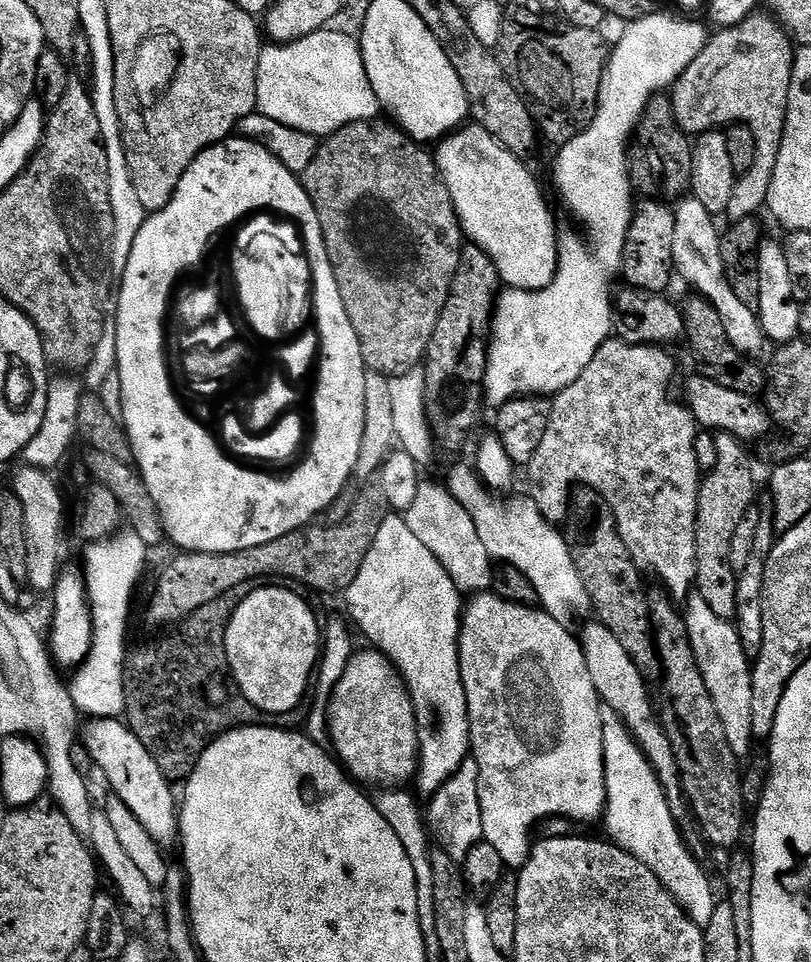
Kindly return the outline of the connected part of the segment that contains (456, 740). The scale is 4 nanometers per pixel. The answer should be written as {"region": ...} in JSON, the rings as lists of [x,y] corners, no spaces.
{"region":[[[389,514],[382,526],[379,527],[378,536],[374,539],[369,553],[366,554],[366,560],[362,563],[362,568],[358,571],[358,576],[354,579],[352,585],[346,591],[348,598],[348,612],[352,615],[351,623],[360,627],[360,632],[368,640],[373,640],[375,651],[384,653],[389,660],[396,666],[396,671],[400,673],[400,677],[408,686],[408,693],[412,696],[412,705],[416,708],[417,720],[427,721],[428,715],[433,712],[436,715],[436,725],[425,723],[422,728],[423,739],[420,742],[420,767],[414,777],[414,785],[425,798],[431,798],[438,794],[438,790],[442,790],[442,786],[446,786],[446,782],[459,770],[464,760],[469,759],[472,751],[472,739],[470,738],[470,722],[468,721],[468,707],[466,706],[466,690],[462,686],[462,670],[460,669],[460,618],[462,615],[462,592],[456,588],[454,582],[450,578],[450,574],[446,572],[442,564],[438,562],[438,558],[434,556],[422,544],[422,541],[410,530],[405,517],[400,514]]]}

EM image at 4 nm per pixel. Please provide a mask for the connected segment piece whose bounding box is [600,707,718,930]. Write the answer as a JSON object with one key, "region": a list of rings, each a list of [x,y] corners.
{"region":[[[601,707],[600,713],[602,714],[602,740],[606,768],[606,802],[602,825],[604,824],[605,830],[608,831],[607,839],[649,868],[660,879],[661,886],[680,903],[684,913],[703,930],[713,917],[718,903],[718,897],[712,893],[712,884],[708,881],[707,874],[700,869],[699,862],[692,857],[691,850],[684,845],[684,840],[680,837],[680,828],[676,825],[679,824],[677,817],[672,815],[672,807],[668,805],[668,795],[664,793],[664,787],[660,784],[656,771],[644,757],[643,750],[636,745],[628,727],[621,722],[618,714],[614,714],[614,710]]]}

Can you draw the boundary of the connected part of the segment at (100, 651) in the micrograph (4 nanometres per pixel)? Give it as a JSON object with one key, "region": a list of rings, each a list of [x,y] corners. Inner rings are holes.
{"region":[[[130,530],[117,531],[116,535],[107,540],[100,540],[96,544],[87,545],[82,563],[84,585],[88,588],[88,604],[92,607],[92,645],[90,654],[83,664],[71,673],[70,691],[77,713],[91,718],[117,718],[124,716],[124,661],[130,651],[128,644],[128,615],[132,612],[132,595],[144,576],[144,567],[148,564],[150,549],[148,545]]]}

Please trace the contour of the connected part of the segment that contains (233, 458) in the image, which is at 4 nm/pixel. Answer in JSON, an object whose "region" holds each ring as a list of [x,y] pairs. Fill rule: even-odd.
{"region":[[[229,138],[218,143],[213,148],[208,148],[202,154],[198,154],[198,158],[194,158],[194,162],[188,167],[186,174],[182,174],[182,182],[178,182],[178,190],[174,190],[167,206],[151,213],[145,219],[142,230],[138,230],[138,234],[134,238],[134,246],[130,250],[130,258],[126,262],[126,270],[118,280],[118,295],[114,300],[114,327],[118,338],[116,372],[122,382],[122,423],[125,432],[128,433],[135,467],[138,469],[140,477],[146,482],[146,490],[150,490],[150,498],[154,498],[154,506],[164,524],[165,537],[169,541],[173,540],[181,553],[201,552],[210,555],[226,555],[273,542],[276,538],[290,534],[291,531],[311,525],[320,512],[326,510],[339,498],[343,488],[353,479],[359,450],[362,447],[363,428],[366,422],[366,365],[362,358],[362,346],[358,342],[358,334],[354,334],[354,326],[350,326],[350,314],[346,314],[346,302],[342,302],[342,290],[338,290],[338,278],[334,278],[334,266],[330,262],[330,254],[326,254],[326,246],[323,242],[313,243],[308,251],[308,261],[310,266],[314,266],[315,281],[312,290],[315,308],[310,302],[273,304],[270,308],[272,315],[280,317],[280,322],[286,324],[288,332],[279,332],[278,330],[274,340],[261,338],[256,341],[254,338],[242,334],[242,330],[240,332],[233,331],[223,341],[224,344],[217,342],[220,346],[220,361],[213,363],[209,368],[201,368],[200,364],[204,364],[204,346],[208,340],[199,336],[200,324],[208,331],[208,334],[213,333],[218,326],[227,326],[230,327],[230,330],[234,330],[240,326],[240,314],[243,309],[243,304],[234,304],[234,267],[226,266],[226,258],[218,259],[212,252],[210,234],[217,233],[223,228],[231,228],[252,211],[261,212],[266,207],[280,208],[284,212],[292,213],[303,221],[307,229],[312,231],[320,227],[318,214],[306,194],[301,177],[297,173],[286,170],[286,166],[282,166],[282,162],[278,162],[278,158],[274,158],[274,154],[270,154],[270,150],[266,150],[258,142],[243,138]],[[313,310],[316,311],[316,324],[308,324],[309,313]],[[292,351],[296,352],[298,359],[304,360],[300,364],[301,376],[285,375],[283,371],[274,368],[275,352],[280,356],[288,356]],[[274,380],[284,380],[286,390],[292,392],[292,400],[289,400],[276,416],[272,416],[272,422],[268,422],[268,426],[256,428],[254,426],[254,404],[260,402],[260,398],[274,384]]]}

